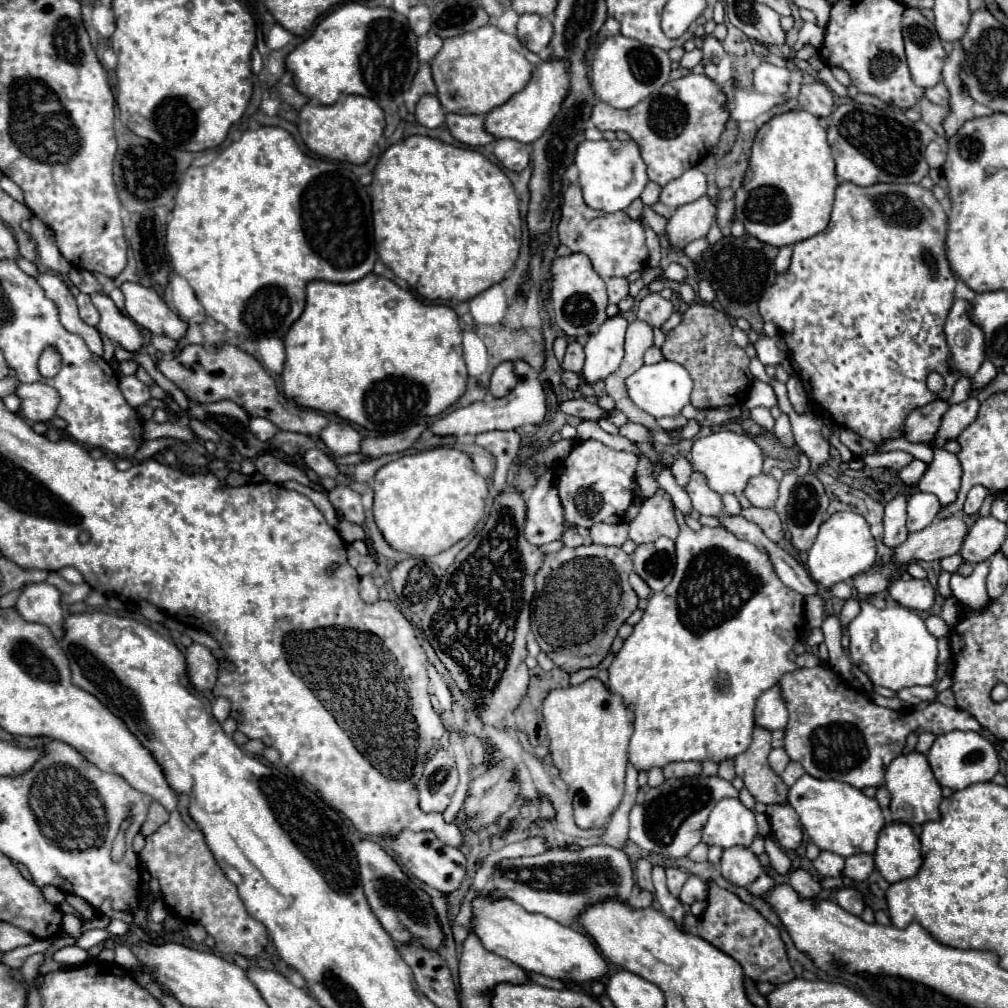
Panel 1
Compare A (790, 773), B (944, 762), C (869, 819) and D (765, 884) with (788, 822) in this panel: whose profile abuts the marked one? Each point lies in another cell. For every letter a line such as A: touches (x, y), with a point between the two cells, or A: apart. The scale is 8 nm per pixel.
A: apart
B: apart
C: touches (798, 818)
D: apart

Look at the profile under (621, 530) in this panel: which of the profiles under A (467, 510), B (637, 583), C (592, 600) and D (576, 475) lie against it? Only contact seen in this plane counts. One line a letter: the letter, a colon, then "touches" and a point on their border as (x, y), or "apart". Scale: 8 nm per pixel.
A: apart
B: apart
C: touches (614, 546)
D: touches (605, 523)

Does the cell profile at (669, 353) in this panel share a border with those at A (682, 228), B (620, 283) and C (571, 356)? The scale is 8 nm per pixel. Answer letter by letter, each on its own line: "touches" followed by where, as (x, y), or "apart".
A: apart
B: apart
C: apart

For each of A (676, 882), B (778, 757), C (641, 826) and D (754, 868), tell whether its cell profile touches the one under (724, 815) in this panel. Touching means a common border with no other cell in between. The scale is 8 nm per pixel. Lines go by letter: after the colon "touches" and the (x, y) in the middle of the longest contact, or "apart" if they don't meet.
A: apart
B: apart
C: touches (710, 813)
D: touches (735, 846)

